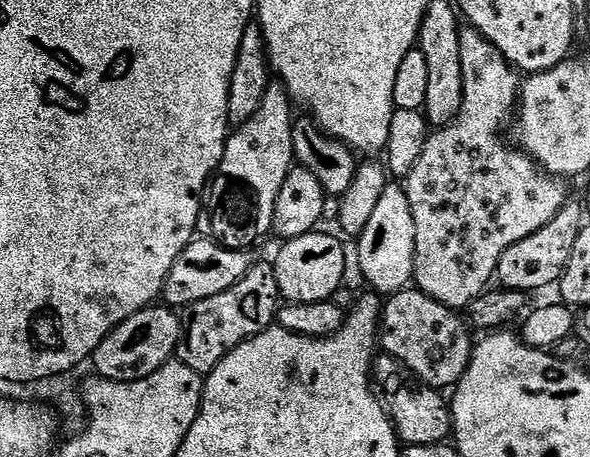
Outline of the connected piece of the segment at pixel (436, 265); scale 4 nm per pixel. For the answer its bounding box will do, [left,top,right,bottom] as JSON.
[404,27,568,311]

